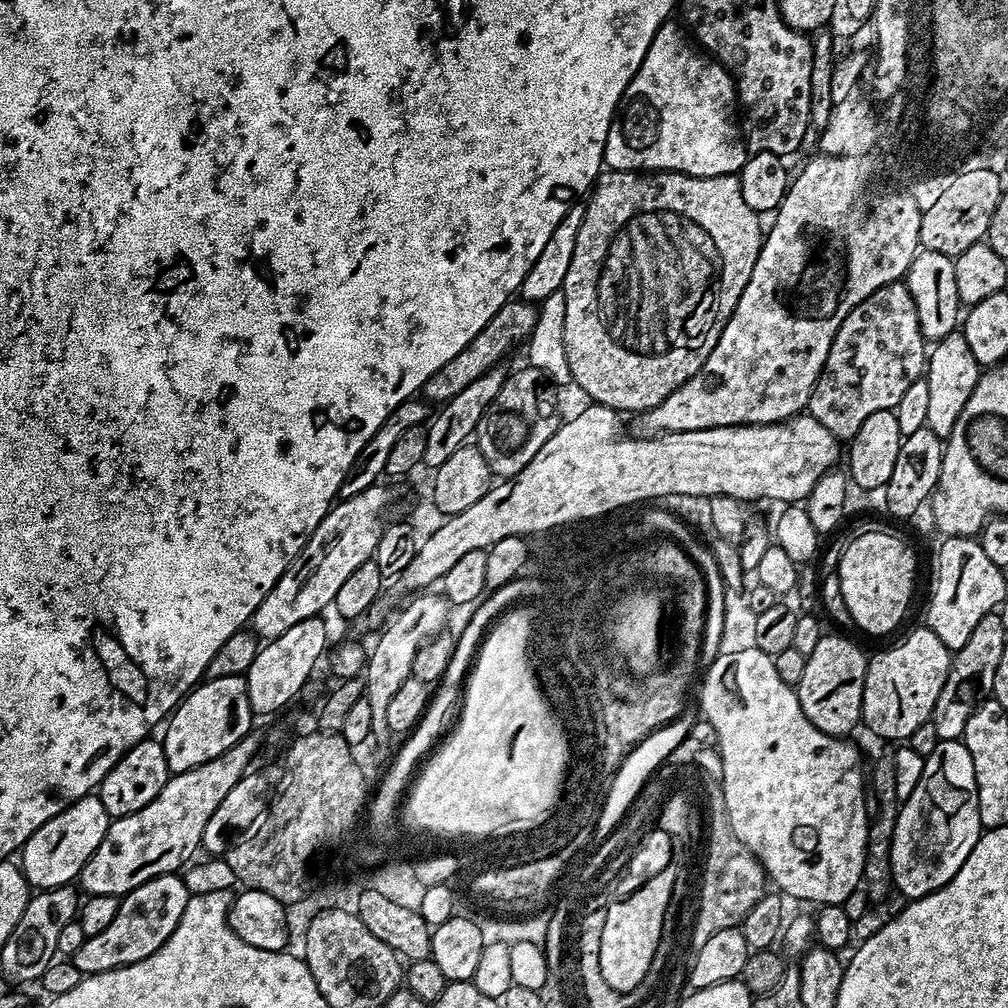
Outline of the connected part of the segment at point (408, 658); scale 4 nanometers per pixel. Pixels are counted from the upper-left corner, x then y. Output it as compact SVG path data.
M432 594L413 595L409 599L412 601L396 617L393 615L383 625L382 631L379 633L381 636L377 638L376 645L371 645L368 663L362 673L362 679L364 681L364 699L370 702L373 733L384 734L388 732L386 706L390 706L390 698L394 698L398 686L402 686L402 682L406 682L406 678L412 675L414 656L419 648L428 640L434 639L445 631L446 624L444 623L448 620L450 605L443 595L428 595Z

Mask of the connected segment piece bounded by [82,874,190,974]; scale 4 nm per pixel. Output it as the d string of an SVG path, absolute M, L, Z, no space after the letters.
M180 874L150 878L142 882L142 886L138 886L133 892L126 893L120 900L120 909L118 914L114 914L112 925L102 930L100 936L85 939L82 956L88 961L83 961L83 971L88 974L104 971L106 964L103 960L108 952L108 940L112 940L111 967L130 966L134 962L142 962L142 958L150 958L150 954L154 954L158 946L162 946L162 942L166 942L166 938L174 934L174 926L178 926L182 910L186 910L189 895L183 875Z

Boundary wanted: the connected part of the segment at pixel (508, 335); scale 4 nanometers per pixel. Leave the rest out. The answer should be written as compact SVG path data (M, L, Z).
M519 298L509 300L498 310L498 314L494 314L494 318L490 318L490 322L486 322L486 326L482 326L482 330L478 330L478 334L474 334L469 344L462 346L462 350L454 354L454 358L450 358L446 366L442 366L442 370L435 372L426 381L422 389L423 399L432 406L444 405L456 394L461 393L470 382L475 382L482 374L497 367L501 363L500 359L515 344L523 345L528 340L535 328L537 309L535 303L527 300Z

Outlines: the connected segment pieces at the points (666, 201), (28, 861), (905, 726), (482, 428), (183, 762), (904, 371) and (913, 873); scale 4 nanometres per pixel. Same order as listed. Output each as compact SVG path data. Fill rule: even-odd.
M659 170L601 171L584 204L582 226L578 226L578 242L574 242L574 258L570 258L570 270L566 270L562 289L566 298L565 348L572 384L580 387L589 396L589 401L613 408L618 414L639 414L658 406L667 396L674 394L682 382L698 374L698 370L702 370L702 362L706 362L710 350L714 350L730 314L738 306L738 298L742 298L746 282L750 282L754 262L758 262L758 254L764 244L765 233L762 228L760 232L760 220L758 213L746 206L746 198L742 198L740 177L736 174L688 176L684 172Z
M89 794L76 800L62 814L54 814L50 822L38 826L34 834L24 843L18 853L18 863L33 889L63 888L71 885L86 866L86 862L98 850L110 817L106 806L102 806L99 795Z
M919 626L901 644L874 655L868 661L862 694L862 724L869 732L889 742L908 742L932 718L934 702L942 694L942 682L952 665L953 653L926 626Z
M523 366L516 373L505 375L504 385L498 396L490 402L477 424L474 435L475 447L497 477L507 478L518 474L550 442L561 417L556 417L556 393L552 380L540 369Z
M223 676L205 679L196 685L167 717L162 743L169 773L194 770L210 758L218 758L234 742L253 731L254 713L248 697L248 682L244 676Z
M897 282L895 284L887 284L878 290L874 290L874 294L870 294L870 298L858 302L858 306L854 306L854 310L850 310L850 314L846 314L846 318L842 322L842 326L830 346L830 354L826 358L818 382L814 386L814 390L808 399L807 415L813 416L818 422L822 422L822 426L826 426L826 430L830 430L830 434L834 434L837 441L851 441L852 437L858 434L858 426L862 426L862 422L866 422L866 418L870 418L870 414L878 414L878 410L886 410L887 408L895 410L898 406L898 398L902 398L902 394L906 394L908 387L916 380L921 379L921 377L925 375L925 372L926 341L922 330L918 326L918 312L914 306L914 298L910 294L907 283Z
M963 739L942 740L933 745L932 753L929 751L924 757L922 778L918 778L914 794L900 805L892 835L892 883L895 891L900 891L908 900L917 900L946 886L946 882L962 870L962 862L970 858L970 850L974 850L982 831L974 758L970 758L970 750L966 750Z

